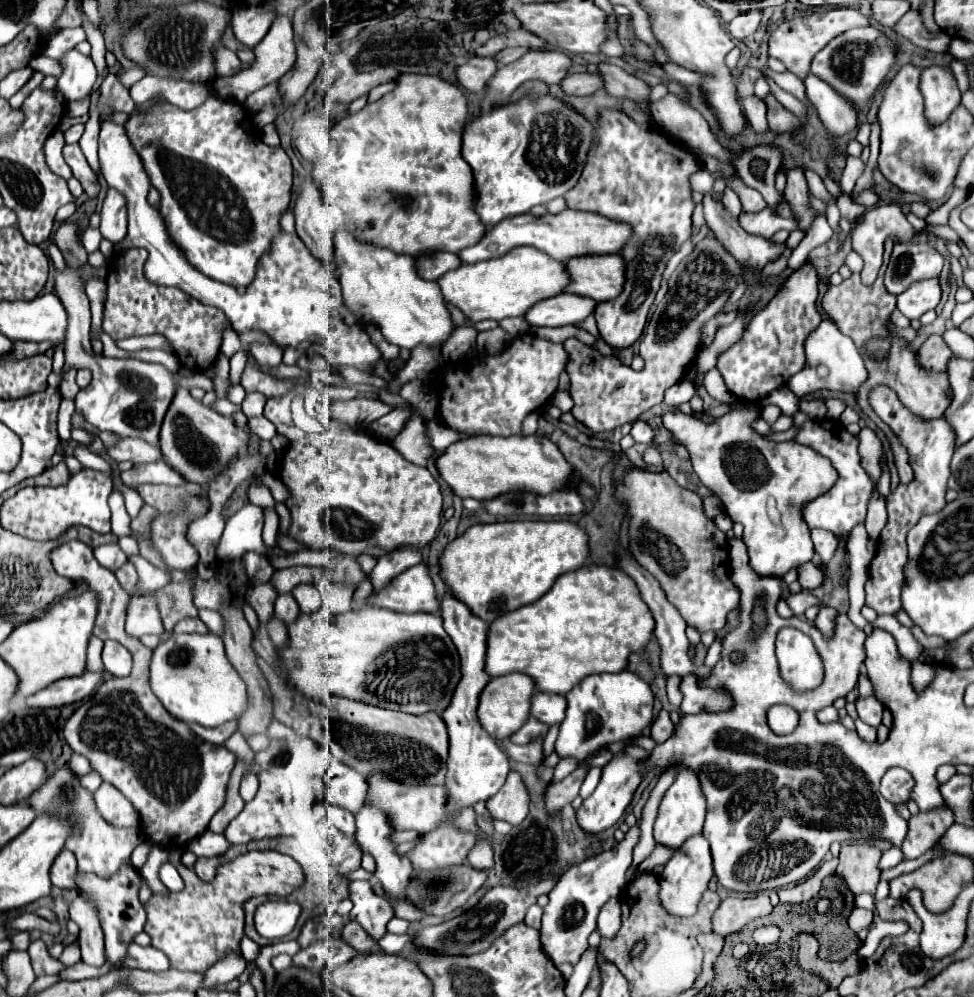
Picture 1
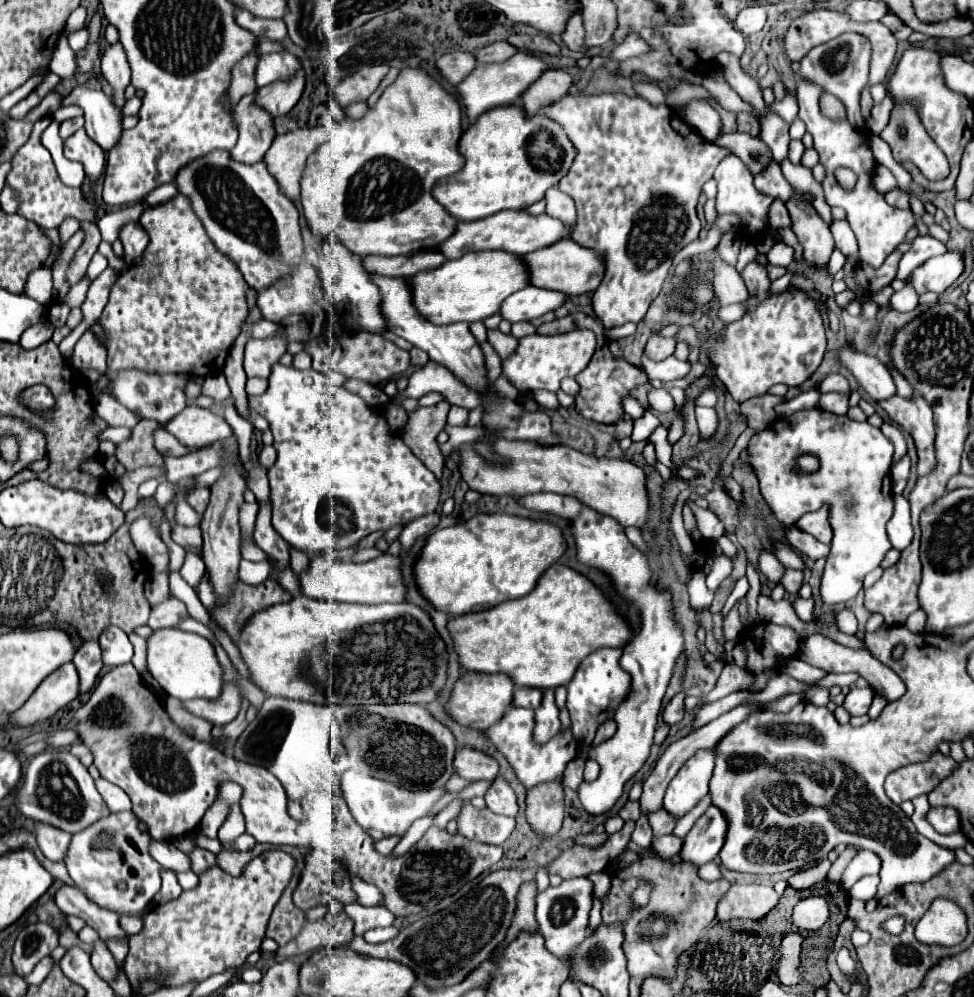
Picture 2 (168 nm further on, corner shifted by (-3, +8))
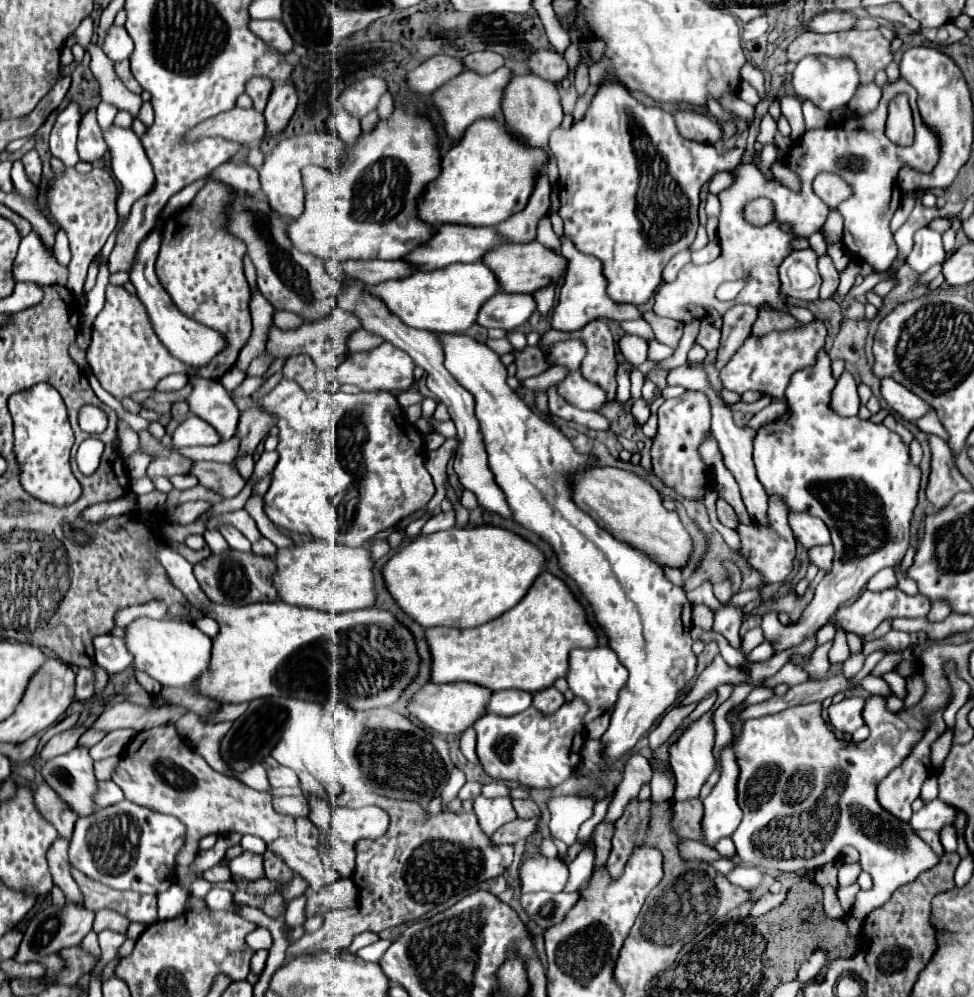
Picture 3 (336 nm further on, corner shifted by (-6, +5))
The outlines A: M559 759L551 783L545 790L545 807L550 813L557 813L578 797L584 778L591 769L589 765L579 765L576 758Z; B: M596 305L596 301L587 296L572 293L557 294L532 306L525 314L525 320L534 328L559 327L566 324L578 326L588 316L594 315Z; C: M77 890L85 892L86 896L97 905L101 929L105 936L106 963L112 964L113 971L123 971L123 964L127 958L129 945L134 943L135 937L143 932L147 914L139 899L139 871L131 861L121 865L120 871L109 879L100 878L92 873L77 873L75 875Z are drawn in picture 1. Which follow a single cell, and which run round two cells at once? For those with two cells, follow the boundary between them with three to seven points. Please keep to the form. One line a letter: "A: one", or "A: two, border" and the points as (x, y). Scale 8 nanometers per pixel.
A: two, border (579, 765), (559, 781), (551, 783)
B: one
C: one

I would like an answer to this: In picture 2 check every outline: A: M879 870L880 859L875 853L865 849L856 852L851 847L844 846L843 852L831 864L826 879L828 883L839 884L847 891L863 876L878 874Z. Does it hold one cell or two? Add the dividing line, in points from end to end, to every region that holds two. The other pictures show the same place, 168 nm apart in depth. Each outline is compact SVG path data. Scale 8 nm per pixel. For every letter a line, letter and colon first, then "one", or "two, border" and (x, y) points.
A: two, border (856, 852), (842, 871), (839, 883)

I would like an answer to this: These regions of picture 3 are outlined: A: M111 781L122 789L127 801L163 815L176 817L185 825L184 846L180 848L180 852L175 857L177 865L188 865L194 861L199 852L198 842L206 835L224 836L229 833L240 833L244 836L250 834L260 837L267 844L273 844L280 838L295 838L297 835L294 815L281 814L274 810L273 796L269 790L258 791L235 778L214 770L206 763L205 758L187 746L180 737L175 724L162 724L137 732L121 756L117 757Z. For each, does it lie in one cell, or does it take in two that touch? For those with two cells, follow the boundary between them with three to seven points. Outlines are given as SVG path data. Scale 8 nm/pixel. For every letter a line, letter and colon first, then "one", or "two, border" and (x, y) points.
A: one

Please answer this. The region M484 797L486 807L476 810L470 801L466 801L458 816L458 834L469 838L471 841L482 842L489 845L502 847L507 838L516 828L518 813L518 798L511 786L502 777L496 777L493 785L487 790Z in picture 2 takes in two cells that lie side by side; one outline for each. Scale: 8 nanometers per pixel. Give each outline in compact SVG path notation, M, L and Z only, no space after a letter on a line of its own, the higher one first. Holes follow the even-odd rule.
M496 777L493 785L484 797L487 809L494 814L516 817L518 813L518 798L511 786L502 777Z
M466 801L458 816L458 834L471 841L502 847L516 828L516 817L494 814L487 807L476 810Z

